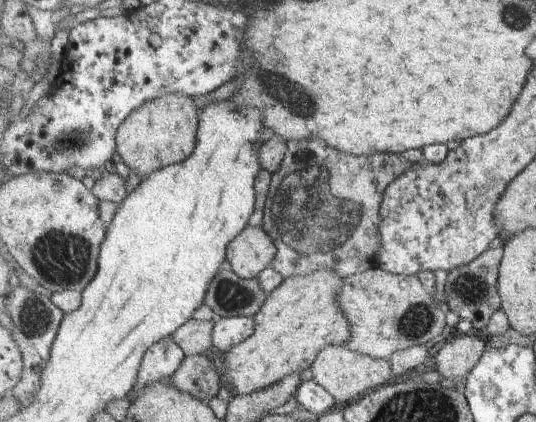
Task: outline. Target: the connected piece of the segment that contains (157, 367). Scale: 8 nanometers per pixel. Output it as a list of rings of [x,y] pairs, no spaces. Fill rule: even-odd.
[[[170,335],[164,337],[159,343],[151,346],[144,357],[139,379],[137,380],[137,390],[142,390],[147,384],[172,377],[180,368],[185,357],[184,349]]]

